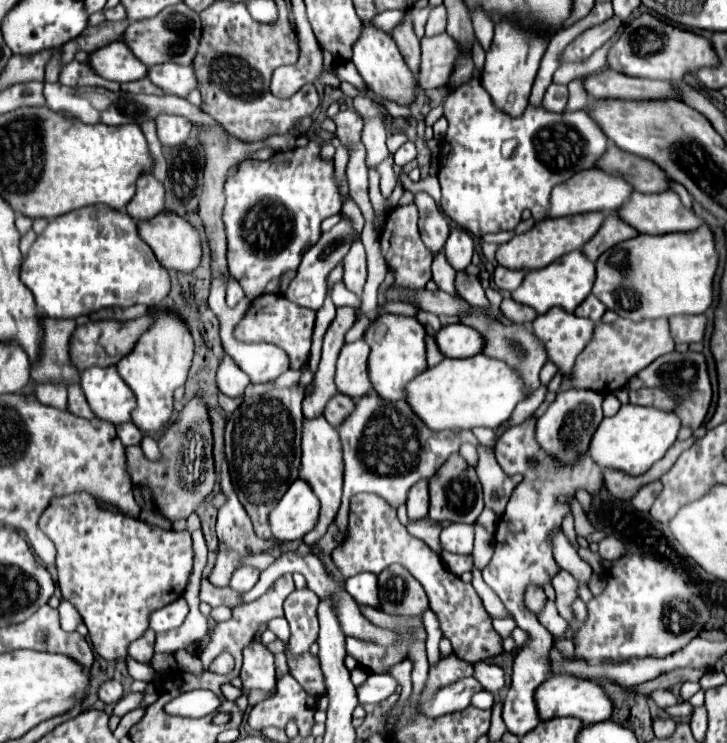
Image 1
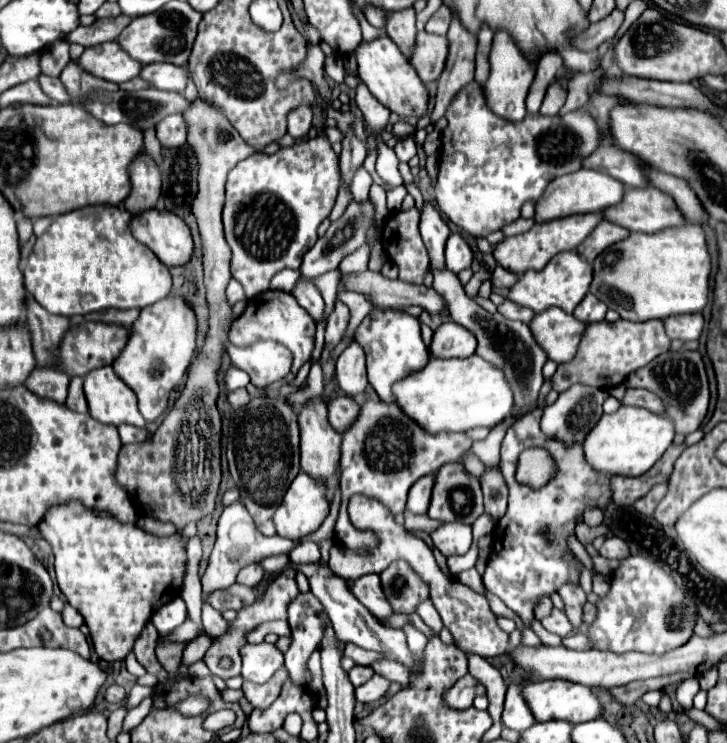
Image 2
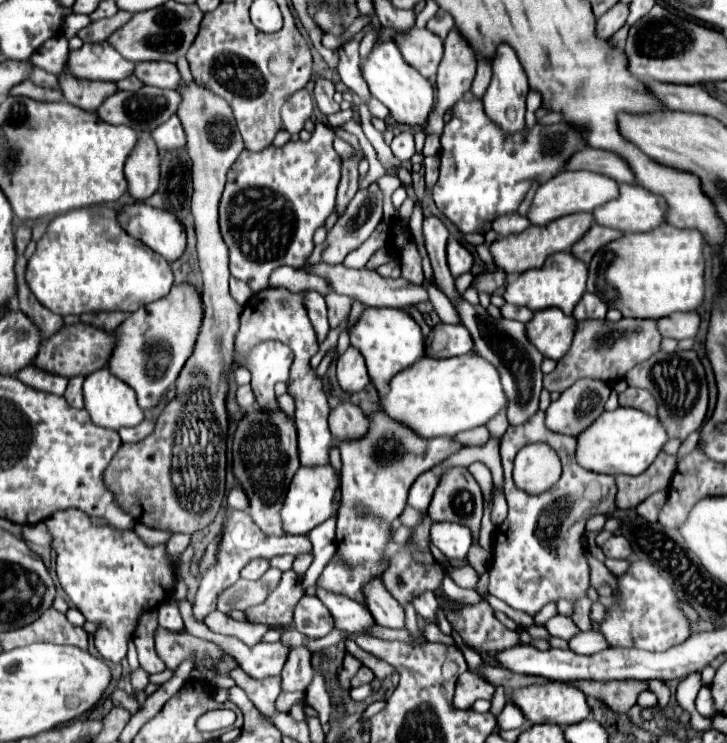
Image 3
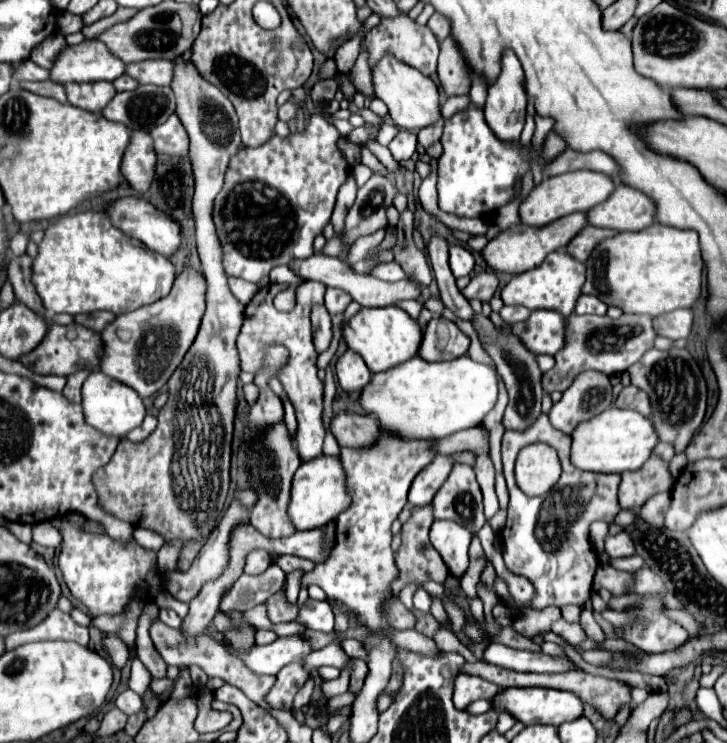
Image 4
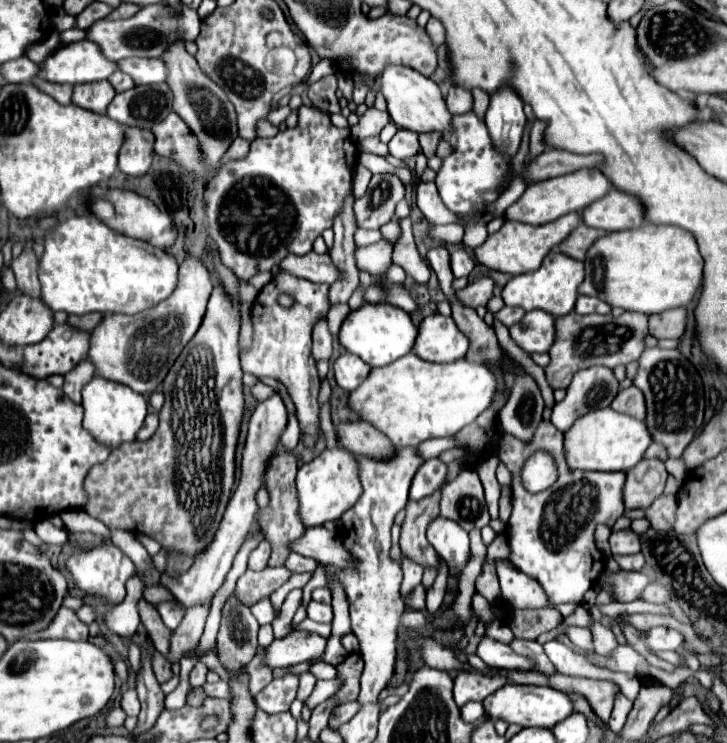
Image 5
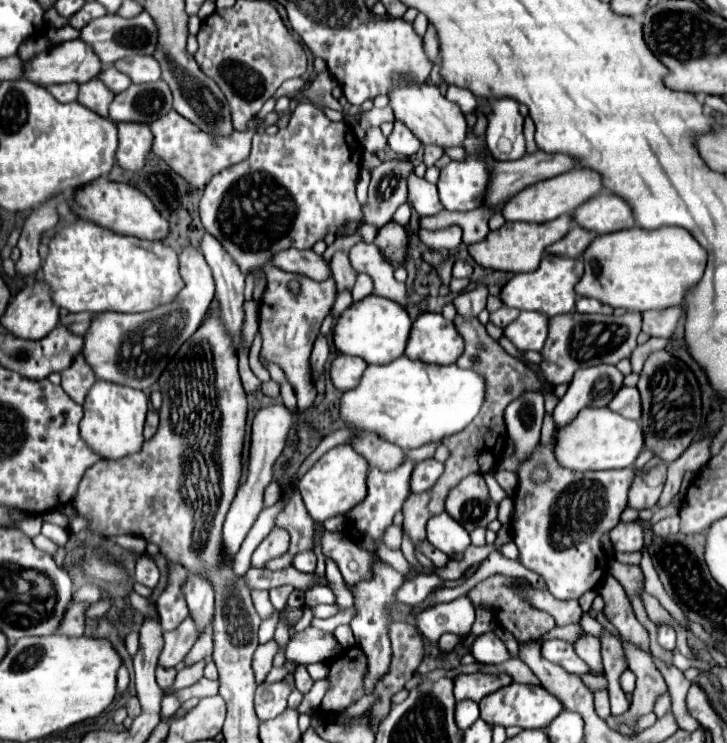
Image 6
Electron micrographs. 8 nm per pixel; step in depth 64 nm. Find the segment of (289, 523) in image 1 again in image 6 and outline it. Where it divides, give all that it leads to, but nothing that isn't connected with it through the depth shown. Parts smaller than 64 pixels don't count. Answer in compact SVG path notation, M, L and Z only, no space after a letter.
M350 444L336 446L328 450L300 480L298 490L306 504L310 518L318 524L334 516L344 516L350 508L354 508L366 496L366 472L368 462L358 456Z

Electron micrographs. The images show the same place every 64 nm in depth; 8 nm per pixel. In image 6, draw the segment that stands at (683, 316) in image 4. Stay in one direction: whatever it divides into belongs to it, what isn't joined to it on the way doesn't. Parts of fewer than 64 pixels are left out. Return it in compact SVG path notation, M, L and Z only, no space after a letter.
M672 306L666 310L648 310L642 314L642 320L644 320L642 330L648 332L650 336L672 338L682 312L684 312L682 306Z

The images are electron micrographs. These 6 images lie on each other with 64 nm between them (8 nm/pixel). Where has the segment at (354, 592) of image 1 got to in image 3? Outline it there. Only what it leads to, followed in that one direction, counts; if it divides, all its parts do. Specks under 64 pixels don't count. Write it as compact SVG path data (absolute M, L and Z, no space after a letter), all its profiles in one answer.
M372 578L370 582L366 582L362 588L362 594L376 624L386 628L404 628L404 610L386 592L380 578Z

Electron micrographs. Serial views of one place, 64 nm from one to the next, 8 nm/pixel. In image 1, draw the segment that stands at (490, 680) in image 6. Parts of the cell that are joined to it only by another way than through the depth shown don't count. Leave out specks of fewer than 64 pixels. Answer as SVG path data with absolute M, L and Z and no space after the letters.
M462 678L450 686L440 688L438 692L434 692L424 704L422 704L422 714L428 718L438 718L456 710L464 710L466 706L470 706L470 698L474 692L482 690L480 682L476 682L474 678Z

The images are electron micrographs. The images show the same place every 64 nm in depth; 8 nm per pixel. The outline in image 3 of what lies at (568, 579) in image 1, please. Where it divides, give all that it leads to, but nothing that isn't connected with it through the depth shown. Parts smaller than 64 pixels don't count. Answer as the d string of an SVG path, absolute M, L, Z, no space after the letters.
M578 598L578 600L574 600L572 602L572 620L574 620L574 624L582 630L582 632L586 632L586 630L592 630L592 622L590 622L590 618L588 618L588 614L590 614L590 598Z

